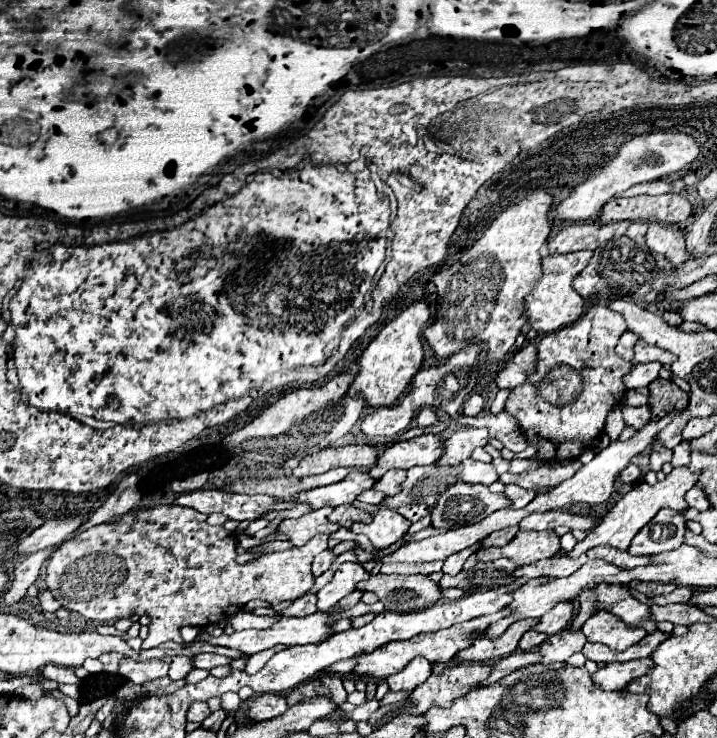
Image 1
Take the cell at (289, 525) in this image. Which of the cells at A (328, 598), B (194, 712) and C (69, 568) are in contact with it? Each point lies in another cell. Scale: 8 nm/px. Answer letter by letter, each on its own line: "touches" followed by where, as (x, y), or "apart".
A: apart
B: apart
C: touches (312, 538)

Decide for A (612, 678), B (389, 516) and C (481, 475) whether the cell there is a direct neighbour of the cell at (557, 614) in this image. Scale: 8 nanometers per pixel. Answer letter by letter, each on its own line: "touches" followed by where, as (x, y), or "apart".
A: apart
B: apart
C: apart

